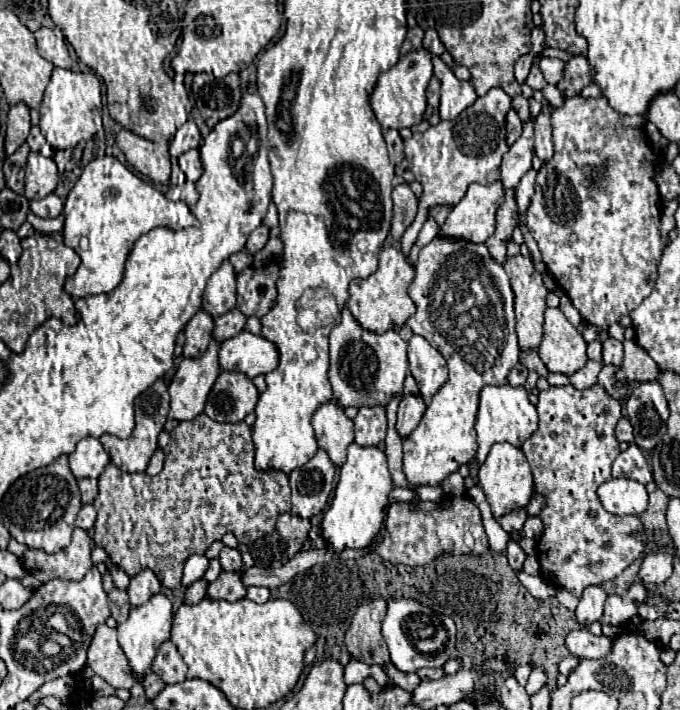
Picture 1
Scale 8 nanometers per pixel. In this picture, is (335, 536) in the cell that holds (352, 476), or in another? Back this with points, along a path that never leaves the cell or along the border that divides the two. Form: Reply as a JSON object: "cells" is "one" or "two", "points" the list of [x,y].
{"cells":"one","points":[[339,506]]}

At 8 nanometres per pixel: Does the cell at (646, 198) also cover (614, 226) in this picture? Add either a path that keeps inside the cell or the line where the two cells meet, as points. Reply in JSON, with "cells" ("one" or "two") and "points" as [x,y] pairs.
{"cells":"one","points":[[629,212]]}

